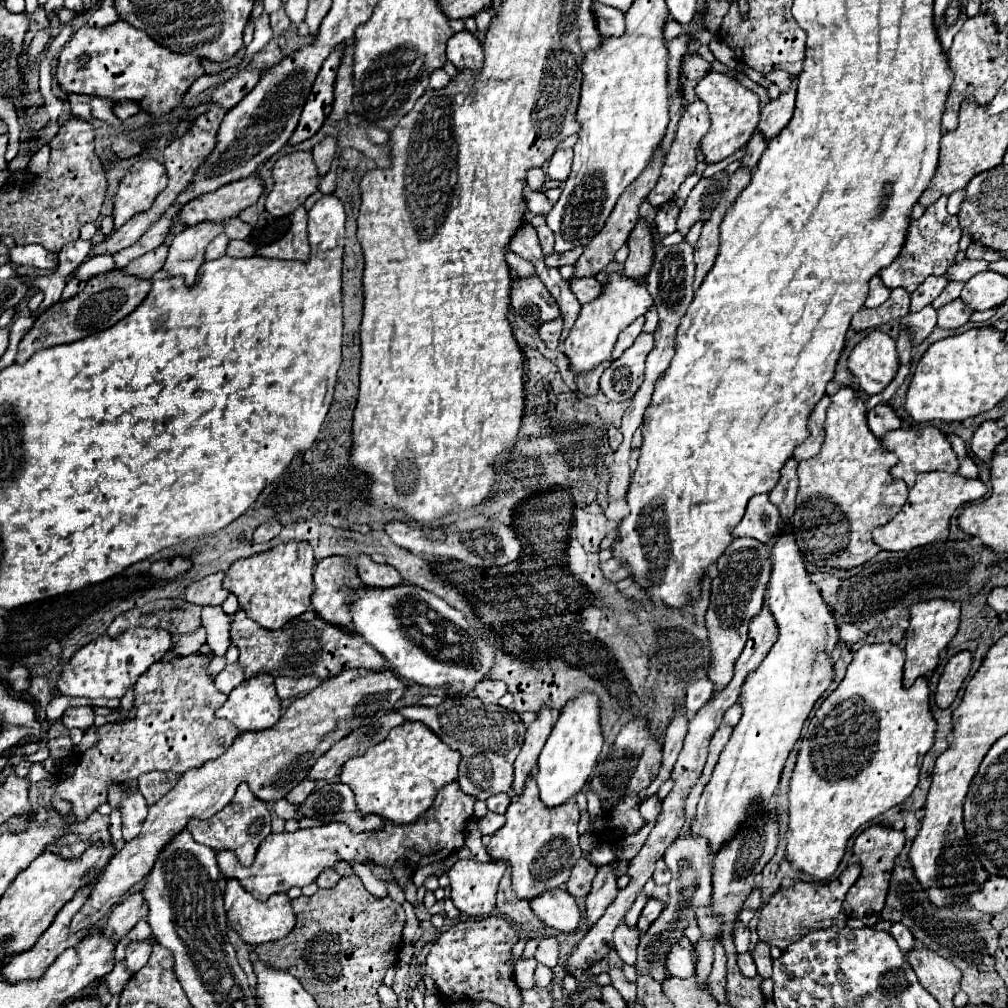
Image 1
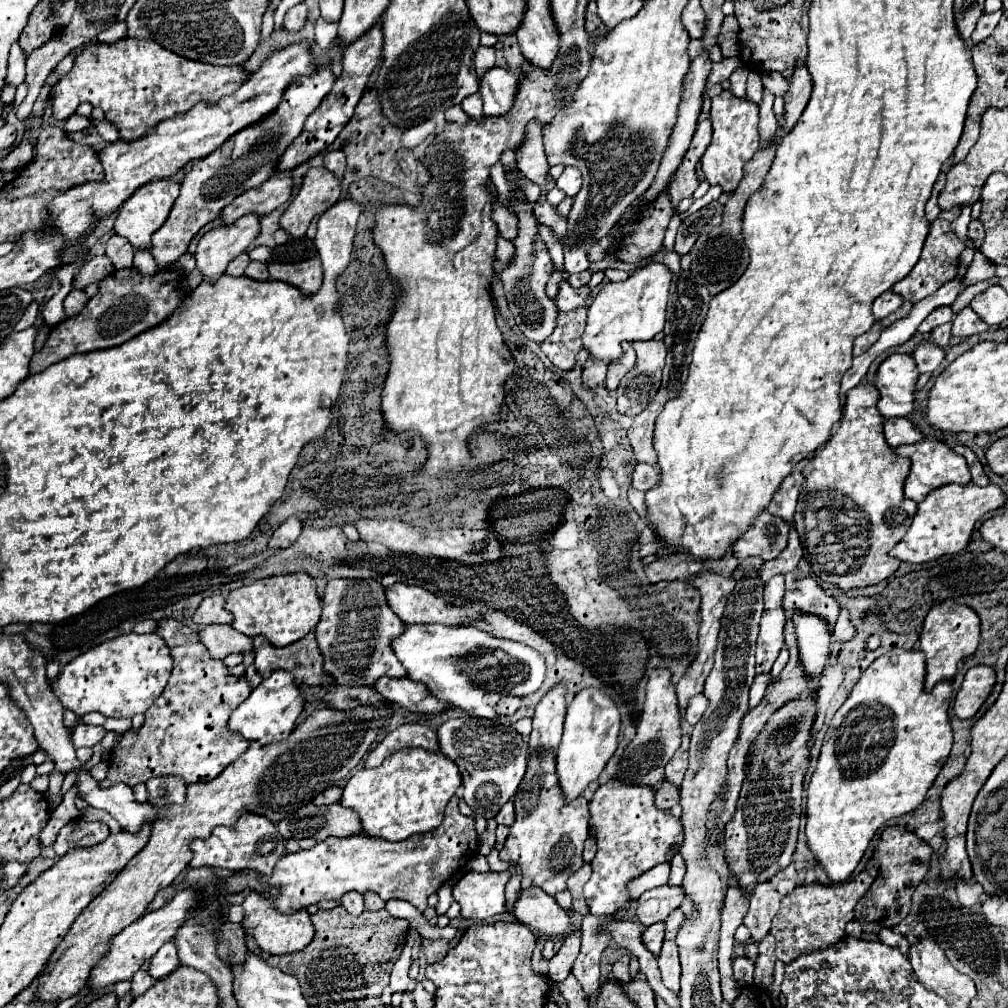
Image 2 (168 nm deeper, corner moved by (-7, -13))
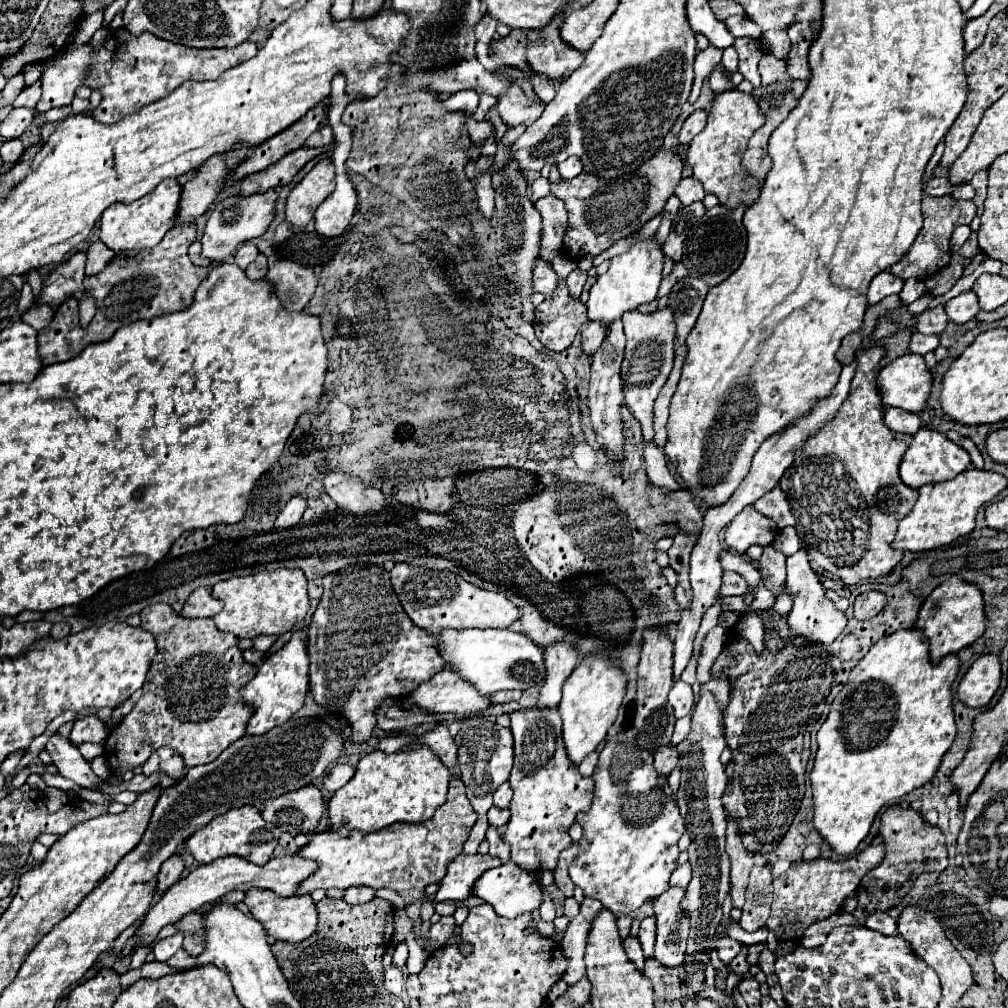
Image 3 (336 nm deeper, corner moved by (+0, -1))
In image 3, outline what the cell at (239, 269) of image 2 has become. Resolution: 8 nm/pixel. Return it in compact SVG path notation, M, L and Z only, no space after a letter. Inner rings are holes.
M245 243L237 249L237 255L231 259L233 263L237 263L241 269L247 269L249 263L253 263L253 259L259 255L259 249L253 243Z

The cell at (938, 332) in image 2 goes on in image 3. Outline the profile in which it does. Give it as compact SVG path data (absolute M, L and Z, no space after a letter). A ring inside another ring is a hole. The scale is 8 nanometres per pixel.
M915 333L911 337L911 343L909 343L909 353L919 353L919 355L925 355L933 349L939 347L939 337L937 335L921 335L921 333Z

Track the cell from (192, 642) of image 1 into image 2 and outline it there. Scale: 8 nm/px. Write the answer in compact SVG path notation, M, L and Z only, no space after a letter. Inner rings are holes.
M204 625L198 631L198 637L208 647L212 659L224 659L230 653L244 653L242 665L252 665L250 637L240 635L236 629L232 629L232 625Z

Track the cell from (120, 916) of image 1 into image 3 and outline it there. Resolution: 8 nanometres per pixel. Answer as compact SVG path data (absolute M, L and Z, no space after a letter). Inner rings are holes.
M171 855L171 857L163 863L163 867L161 867L157 891L159 891L159 893L161 893L161 891L167 891L173 883L177 883L179 877L181 877L181 873L183 873L183 869L185 869L183 859L181 859L179 855Z

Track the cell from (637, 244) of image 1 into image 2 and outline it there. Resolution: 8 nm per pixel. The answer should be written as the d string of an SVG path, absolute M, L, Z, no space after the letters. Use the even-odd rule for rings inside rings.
M662 193L662 195L660 195L650 207L646 207L646 209L638 209L636 205L638 205L638 201L626 209L626 213L620 217L620 221L616 223L616 227L612 229L612 233L610 233L608 237L596 241L596 245L590 247L590 251L588 251L588 255L590 255L588 259L590 259L590 261L600 261L600 255L604 255L604 251L610 247L612 239L614 239L616 235L620 235L620 231L622 231L622 235L624 235L624 247L622 247L622 251L618 253L618 259L622 259L622 261L626 261L626 263L632 263L632 265L636 265L636 267L642 267L642 261L646 261L648 257L652 257L654 253L660 251L662 239L664 239L664 231L666 231L666 227L668 227L670 217L674 215L674 209L672 209L672 205L670 205L668 195Z

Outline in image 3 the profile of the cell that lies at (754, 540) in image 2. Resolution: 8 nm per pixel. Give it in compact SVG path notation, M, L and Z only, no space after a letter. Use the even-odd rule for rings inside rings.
M751 505L745 507L725 529L725 543L737 553L745 553L751 545L767 547L775 541L775 537L775 523L769 517L757 513Z

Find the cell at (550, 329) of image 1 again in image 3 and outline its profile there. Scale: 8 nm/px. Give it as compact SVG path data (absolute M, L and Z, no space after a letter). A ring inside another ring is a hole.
M555 257L551 261L551 267L553 271L557 273L557 291L553 291L553 295L545 295L543 303L537 307L535 311L535 321L533 321L533 327L535 327L535 333L537 333L537 339L549 349L549 351L563 351L567 349L575 335L579 333L581 325L587 323L587 307L581 303L581 301L575 301L569 291L567 291L567 285L565 285L565 279L567 275L577 269L577 263L567 259L567 257Z

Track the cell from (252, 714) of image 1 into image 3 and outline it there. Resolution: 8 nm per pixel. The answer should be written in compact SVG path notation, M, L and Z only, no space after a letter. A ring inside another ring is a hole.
M295 631L291 639L285 643L285 647L269 655L265 663L259 667L257 675L241 689L241 699L255 707L255 713L247 723L247 735L265 735L273 727L289 721L303 707L307 691L309 691L307 633Z

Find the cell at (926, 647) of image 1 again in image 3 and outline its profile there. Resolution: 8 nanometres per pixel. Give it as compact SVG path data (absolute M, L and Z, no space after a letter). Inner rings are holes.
M949 577L923 601L917 627L923 629L923 633L929 637L929 651L933 663L939 663L945 655L957 653L963 647L975 643L985 633L987 619L983 607L985 603L981 589L973 583L967 583L963 577Z

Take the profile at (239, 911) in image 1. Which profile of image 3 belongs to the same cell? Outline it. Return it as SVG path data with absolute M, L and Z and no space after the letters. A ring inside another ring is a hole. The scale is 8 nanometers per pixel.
M249 889L247 895L245 895L245 905L249 907L251 915L265 925L271 943L275 943L275 941L299 943L303 939L309 939L309 935L315 933L315 927L317 927L317 907L315 907L315 901L311 899L311 895L279 897L273 891Z

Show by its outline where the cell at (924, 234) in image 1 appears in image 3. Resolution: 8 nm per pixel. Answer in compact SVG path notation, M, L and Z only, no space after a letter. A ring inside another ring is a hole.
M925 195L921 201L921 209L923 209L923 219L925 219L923 229L919 231L919 235L913 241L913 245L909 247L909 251L889 269L893 275L897 275L901 279L911 279L911 277L913 279L929 279L935 273L939 273L951 259L951 249L949 249L951 233L955 231L955 227L971 223L977 207L973 201L955 201L951 197Z

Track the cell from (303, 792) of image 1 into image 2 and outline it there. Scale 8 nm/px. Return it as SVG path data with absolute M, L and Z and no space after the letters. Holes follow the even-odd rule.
M330 787L328 791L322 791L320 795L316 795L316 799L312 799L312 803L314 805L330 805L330 803L340 801L340 795L342 795L342 789Z

